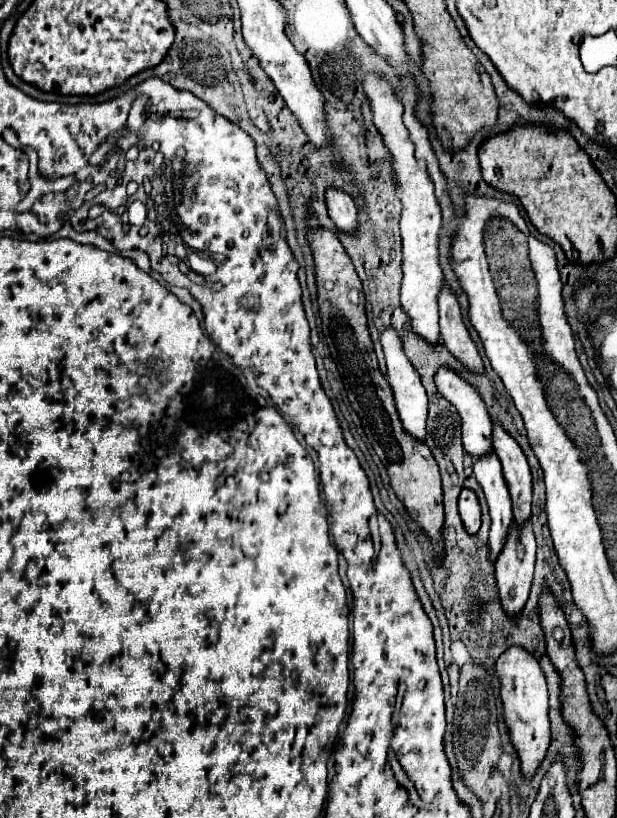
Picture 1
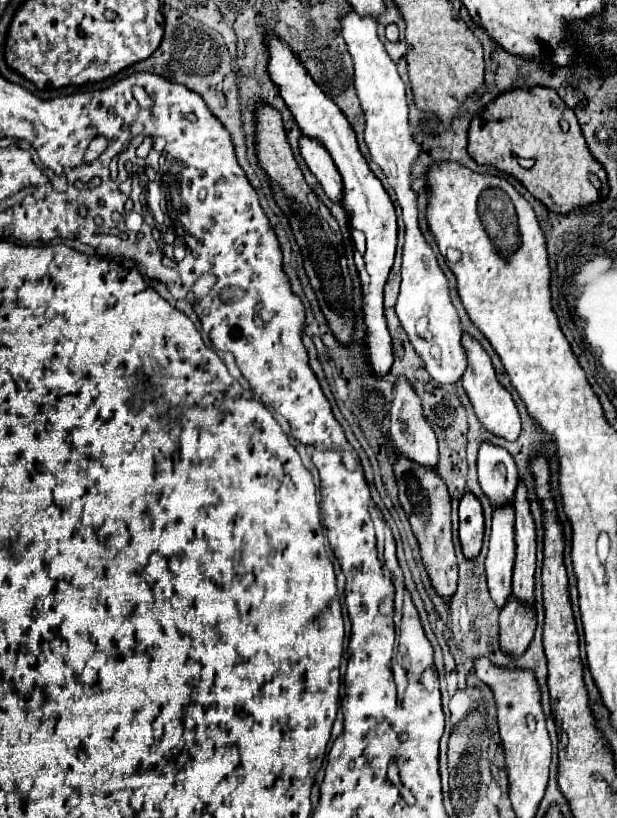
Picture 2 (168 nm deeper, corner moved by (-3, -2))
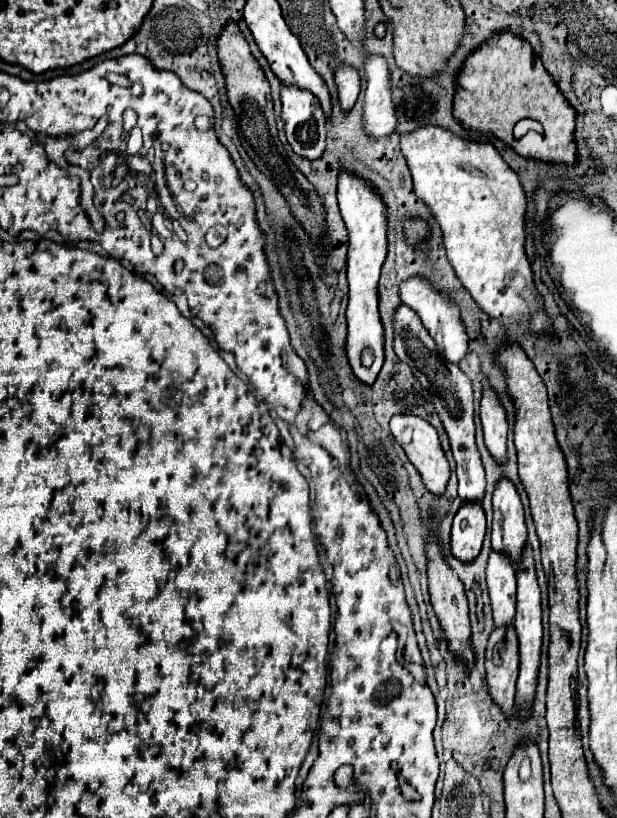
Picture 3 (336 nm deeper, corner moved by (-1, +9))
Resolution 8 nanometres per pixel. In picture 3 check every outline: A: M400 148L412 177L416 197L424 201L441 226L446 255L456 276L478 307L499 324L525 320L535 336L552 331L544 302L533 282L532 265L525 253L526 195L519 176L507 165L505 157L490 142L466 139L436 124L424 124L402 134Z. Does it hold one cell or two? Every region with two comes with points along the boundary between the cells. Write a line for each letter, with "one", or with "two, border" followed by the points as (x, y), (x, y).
A: one

